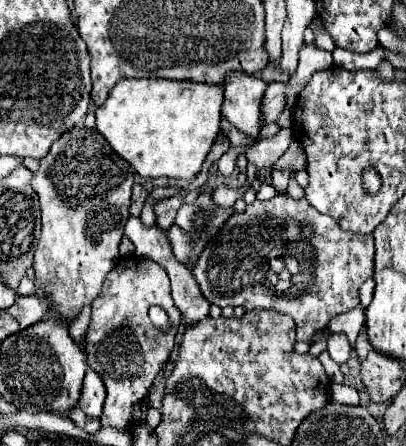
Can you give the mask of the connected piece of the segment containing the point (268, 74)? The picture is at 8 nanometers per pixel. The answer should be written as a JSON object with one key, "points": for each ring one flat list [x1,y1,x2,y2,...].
{"points":[[272,64,267,65,264,69,261,71,261,79,266,83,272,83,272,82,287,82,289,80,289,76,287,74,279,73,276,70,274,70,274,66]]}

